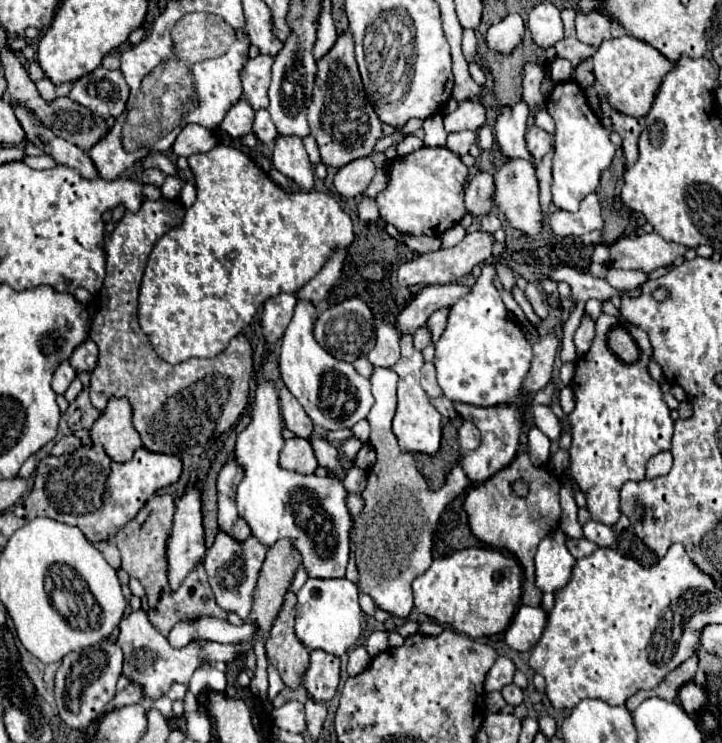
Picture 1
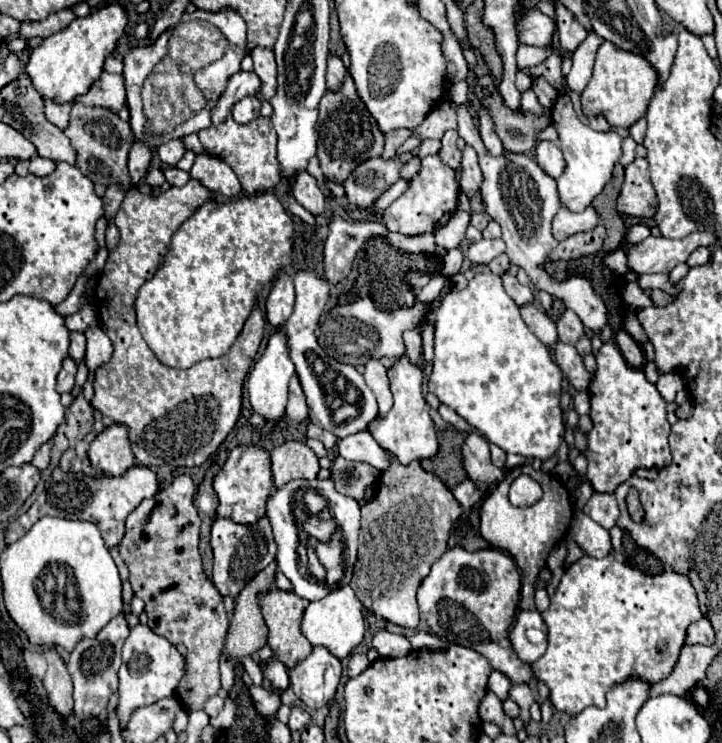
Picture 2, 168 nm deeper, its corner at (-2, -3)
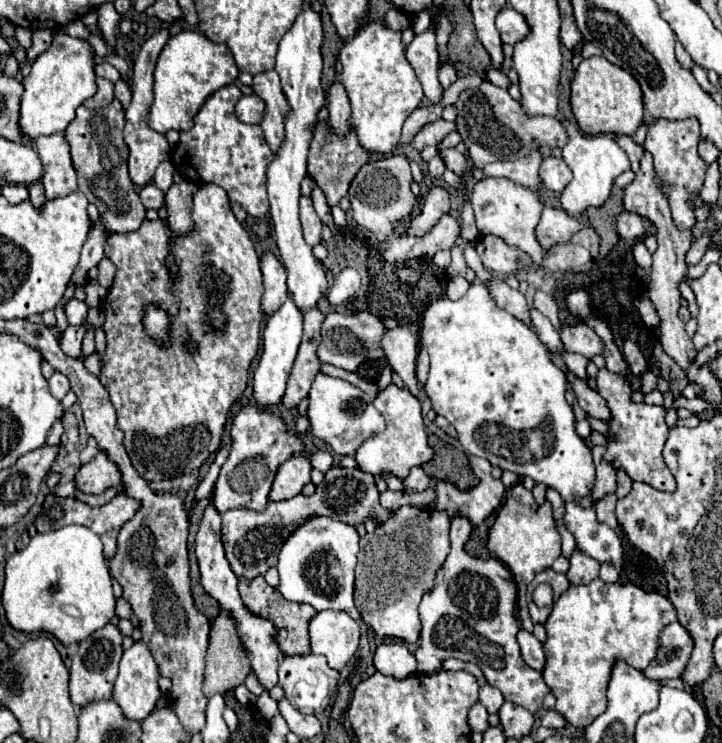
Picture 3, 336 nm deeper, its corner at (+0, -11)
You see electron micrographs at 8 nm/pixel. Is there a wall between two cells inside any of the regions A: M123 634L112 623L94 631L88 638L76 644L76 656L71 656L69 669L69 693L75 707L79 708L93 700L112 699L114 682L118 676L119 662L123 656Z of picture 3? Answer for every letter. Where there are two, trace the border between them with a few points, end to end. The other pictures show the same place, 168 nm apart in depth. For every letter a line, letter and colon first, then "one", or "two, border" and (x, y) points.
A: one

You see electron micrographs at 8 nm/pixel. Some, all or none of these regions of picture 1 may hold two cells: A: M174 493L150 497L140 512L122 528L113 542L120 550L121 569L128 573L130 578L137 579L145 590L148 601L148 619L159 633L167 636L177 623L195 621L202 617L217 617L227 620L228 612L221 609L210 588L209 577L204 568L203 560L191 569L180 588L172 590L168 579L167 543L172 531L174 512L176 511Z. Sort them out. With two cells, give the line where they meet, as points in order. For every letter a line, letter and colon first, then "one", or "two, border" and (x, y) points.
A: one

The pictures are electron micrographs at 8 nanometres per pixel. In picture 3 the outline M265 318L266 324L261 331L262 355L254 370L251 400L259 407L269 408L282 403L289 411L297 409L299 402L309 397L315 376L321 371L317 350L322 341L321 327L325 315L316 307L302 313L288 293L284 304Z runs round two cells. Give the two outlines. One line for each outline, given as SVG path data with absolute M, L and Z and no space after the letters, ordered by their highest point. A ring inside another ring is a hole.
M291 293L287 294L287 299L277 308L273 314L265 316L266 324L262 327L262 355L254 370L253 396L254 404L259 407L271 407L280 404L285 394L285 389L290 377L292 367L296 360L301 338L303 336L303 313L295 304Z
M314 307L303 312L303 316L303 336L290 377L288 377L284 397L281 400L289 411L297 409L299 402L309 397L315 376L321 371L321 361L317 350L322 341L321 327L325 315Z

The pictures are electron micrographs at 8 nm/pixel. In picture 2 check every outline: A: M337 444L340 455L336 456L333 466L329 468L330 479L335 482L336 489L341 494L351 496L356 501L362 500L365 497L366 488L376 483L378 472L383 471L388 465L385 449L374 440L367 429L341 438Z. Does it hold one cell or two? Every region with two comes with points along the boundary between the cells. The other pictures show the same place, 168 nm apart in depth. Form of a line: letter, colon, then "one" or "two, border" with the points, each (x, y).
A: two, border (339, 455), (346, 459), (369, 463), (378, 471)

